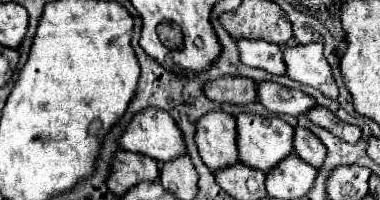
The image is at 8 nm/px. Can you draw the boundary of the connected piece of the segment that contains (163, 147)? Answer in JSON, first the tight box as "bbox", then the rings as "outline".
{"bbox":[117,107,187,163],"outline":[[[147,107],[133,115],[117,143],[123,151],[147,155],[159,163],[187,153],[177,123],[173,123],[173,117],[167,111],[157,107]]]}

